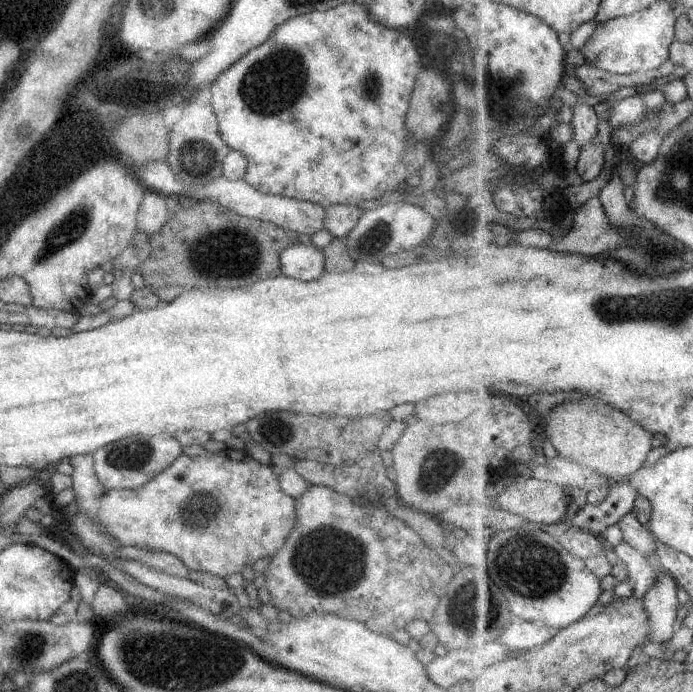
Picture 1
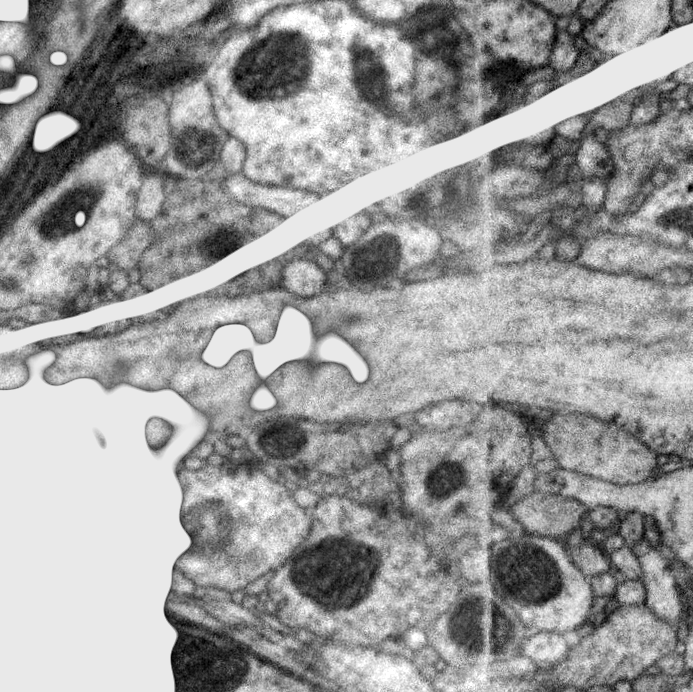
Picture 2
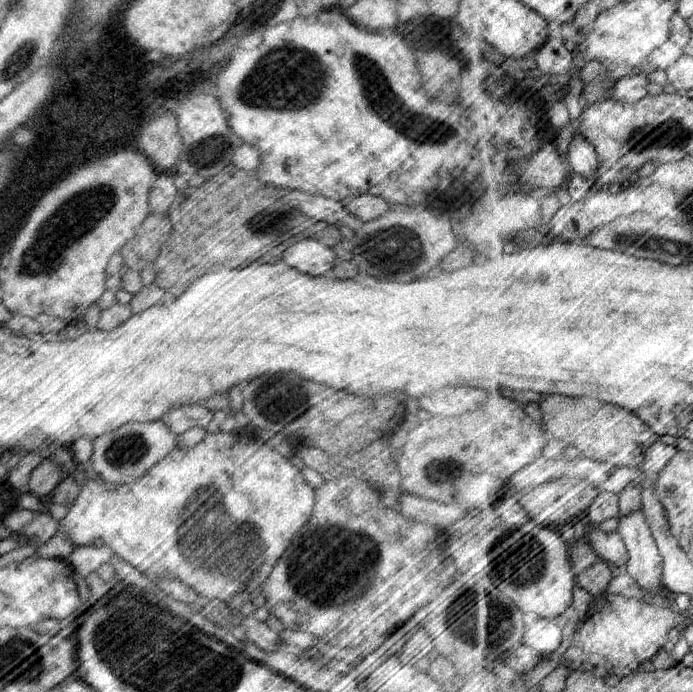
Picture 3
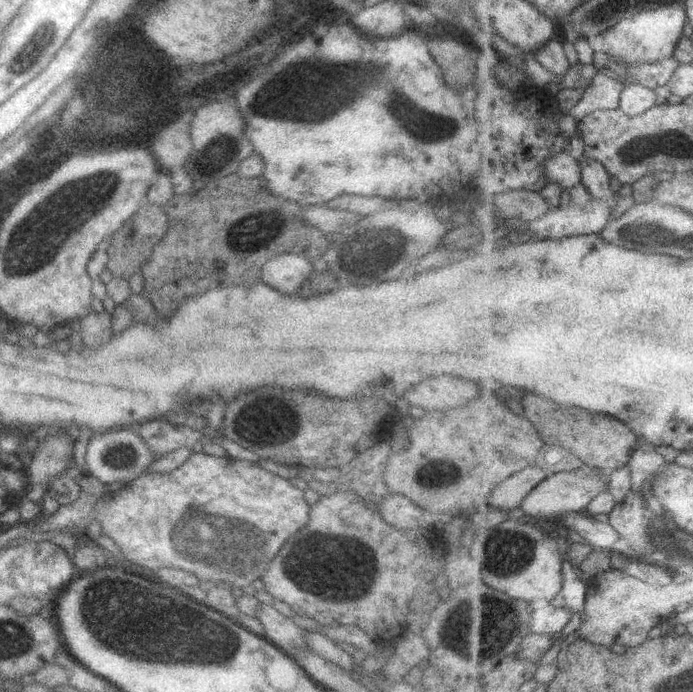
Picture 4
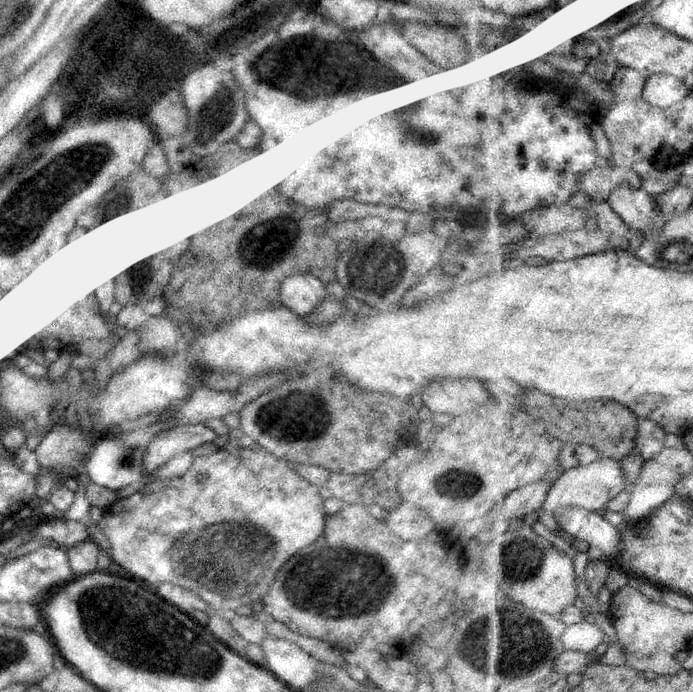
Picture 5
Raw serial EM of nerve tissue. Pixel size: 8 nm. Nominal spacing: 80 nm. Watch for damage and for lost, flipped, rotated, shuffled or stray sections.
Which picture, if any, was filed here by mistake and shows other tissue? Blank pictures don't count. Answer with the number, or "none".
none

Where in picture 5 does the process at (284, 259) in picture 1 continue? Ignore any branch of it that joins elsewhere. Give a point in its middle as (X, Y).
(299, 294)

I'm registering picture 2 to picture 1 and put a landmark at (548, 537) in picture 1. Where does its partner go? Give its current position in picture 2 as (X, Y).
(553, 550)

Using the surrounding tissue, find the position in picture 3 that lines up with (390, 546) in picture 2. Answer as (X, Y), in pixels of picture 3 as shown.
(390, 535)

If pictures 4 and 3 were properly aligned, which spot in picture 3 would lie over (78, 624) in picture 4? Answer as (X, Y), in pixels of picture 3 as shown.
(83, 647)

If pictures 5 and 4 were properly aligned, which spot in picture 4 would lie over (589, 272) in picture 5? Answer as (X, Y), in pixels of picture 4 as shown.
(569, 255)

